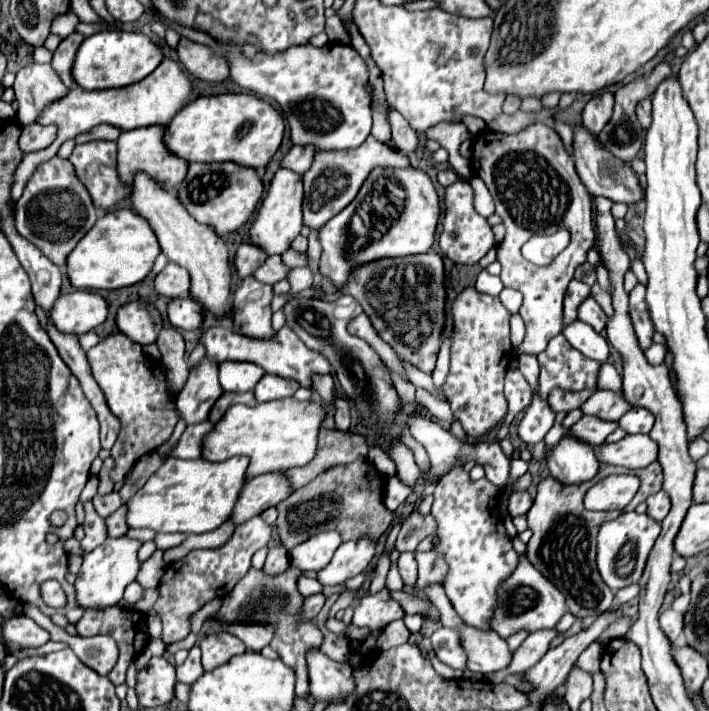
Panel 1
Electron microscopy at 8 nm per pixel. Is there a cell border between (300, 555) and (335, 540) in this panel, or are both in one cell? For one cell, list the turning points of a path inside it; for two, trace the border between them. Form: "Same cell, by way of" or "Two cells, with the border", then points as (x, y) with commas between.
Same cell, by way of (317, 546)

